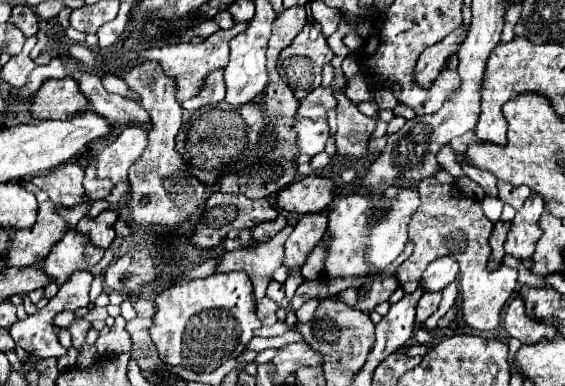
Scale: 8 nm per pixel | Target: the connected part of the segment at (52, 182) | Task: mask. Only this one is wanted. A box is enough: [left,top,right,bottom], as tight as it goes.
[31,162,83,206]

